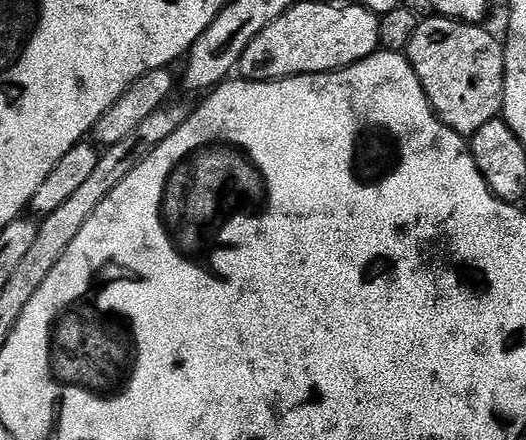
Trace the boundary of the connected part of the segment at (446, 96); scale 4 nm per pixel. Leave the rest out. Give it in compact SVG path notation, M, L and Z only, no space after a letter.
M423 19L417 24L407 52L433 112L462 137L472 137L503 111L505 49L502 40L485 29L457 19Z

